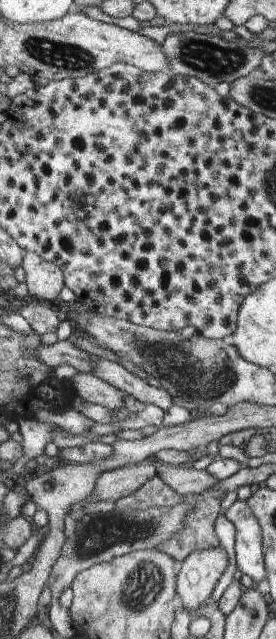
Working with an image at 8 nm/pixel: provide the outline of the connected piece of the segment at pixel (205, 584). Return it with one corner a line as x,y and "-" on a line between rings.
215,546
213,549
189,552
187,555
188,557
185,557
185,560
179,563
176,593
181,599
182,607
193,618
196,617
194,616
195,611
207,601
213,585
221,577
221,573
223,573
223,569
226,569
228,561
227,555
221,546

